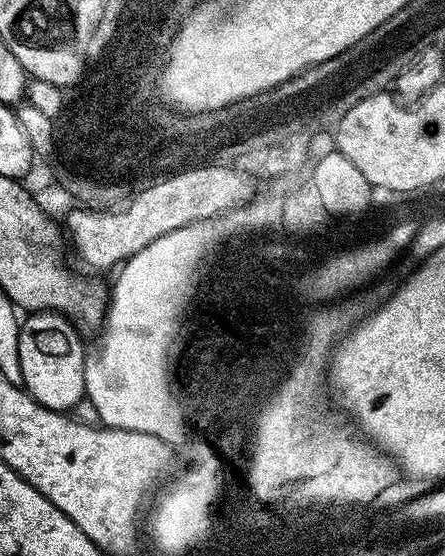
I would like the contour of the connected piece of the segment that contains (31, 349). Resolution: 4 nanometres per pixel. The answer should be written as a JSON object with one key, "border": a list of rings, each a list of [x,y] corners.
{"border":[[[40,310],[27,318],[30,319],[27,322],[25,319],[18,328],[22,386],[44,408],[59,412],[73,411],[87,397],[88,359],[82,347],[82,338],[78,335],[79,327],[57,310]]]}

